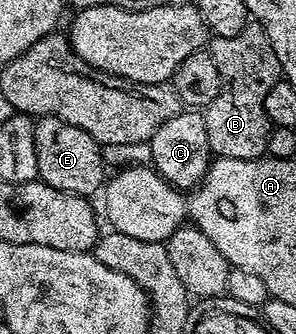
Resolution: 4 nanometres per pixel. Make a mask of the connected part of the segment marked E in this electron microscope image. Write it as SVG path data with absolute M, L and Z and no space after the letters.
M41 115L35 119L35 148L37 149L37 169L39 179L63 192L74 195L94 196L104 186L106 173L103 173L104 148L85 129L69 125L56 115Z

